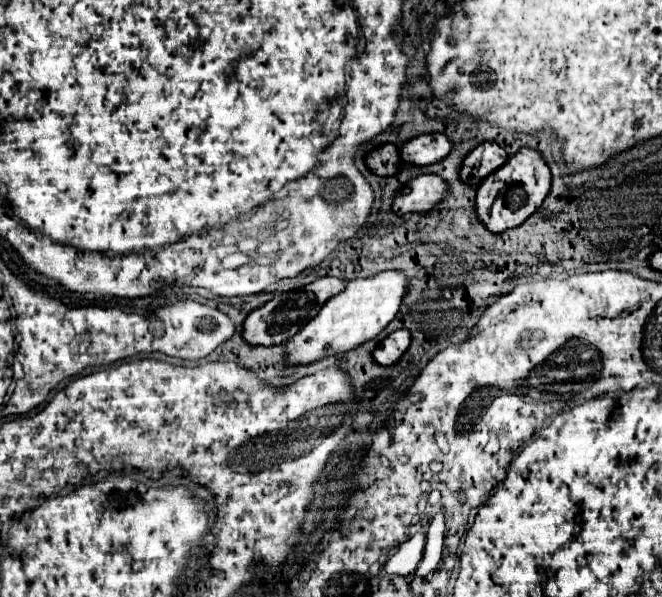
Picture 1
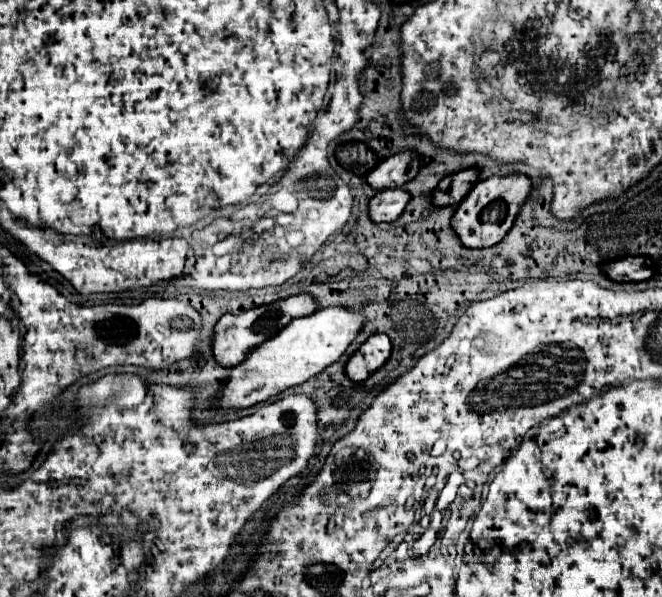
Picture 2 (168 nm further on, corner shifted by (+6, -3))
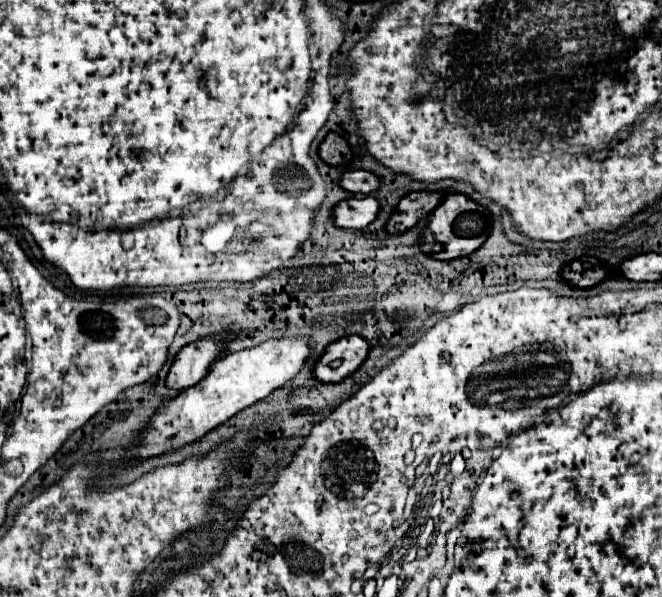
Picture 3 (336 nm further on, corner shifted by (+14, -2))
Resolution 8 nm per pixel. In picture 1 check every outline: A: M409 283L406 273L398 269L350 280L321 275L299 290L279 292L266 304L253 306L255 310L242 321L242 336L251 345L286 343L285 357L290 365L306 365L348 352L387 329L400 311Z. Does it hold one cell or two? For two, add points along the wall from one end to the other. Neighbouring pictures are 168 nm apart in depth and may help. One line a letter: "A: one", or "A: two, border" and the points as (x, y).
A: two, border (349, 280), (341, 291), (331, 297), (312, 318), (285, 342)

